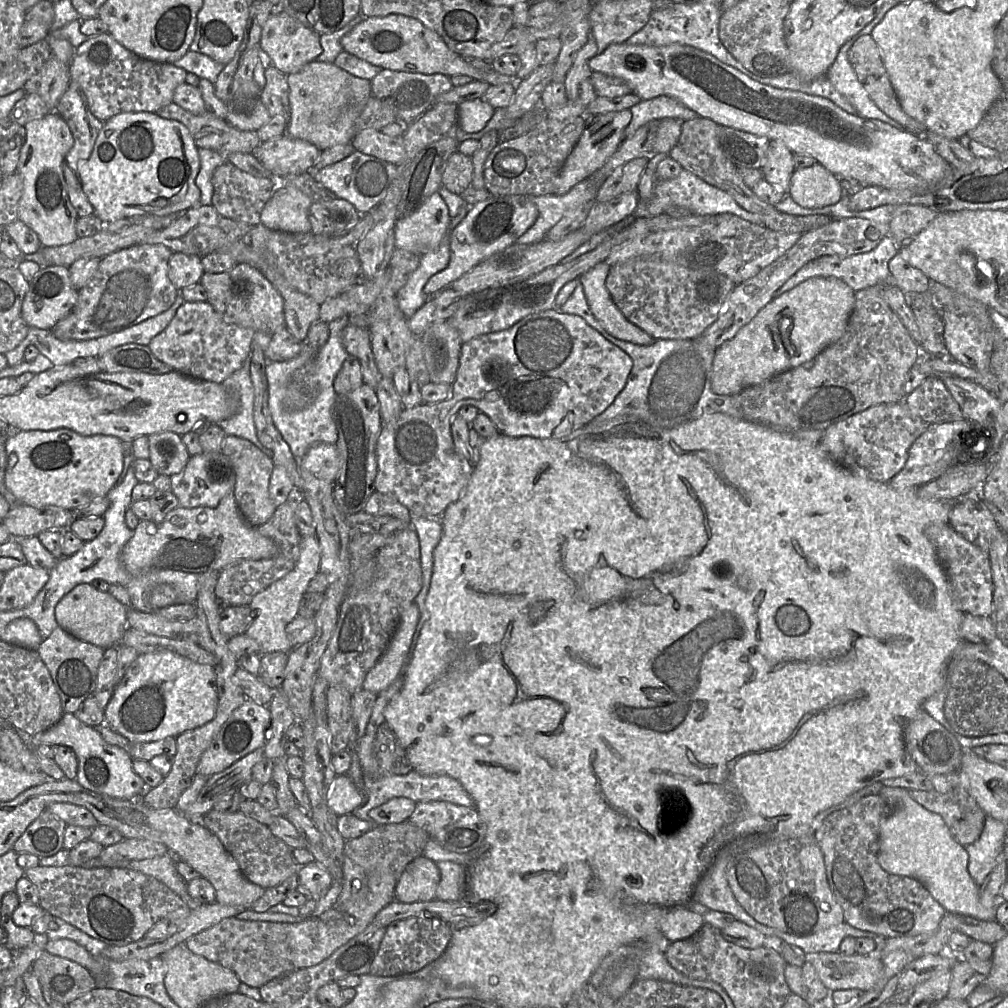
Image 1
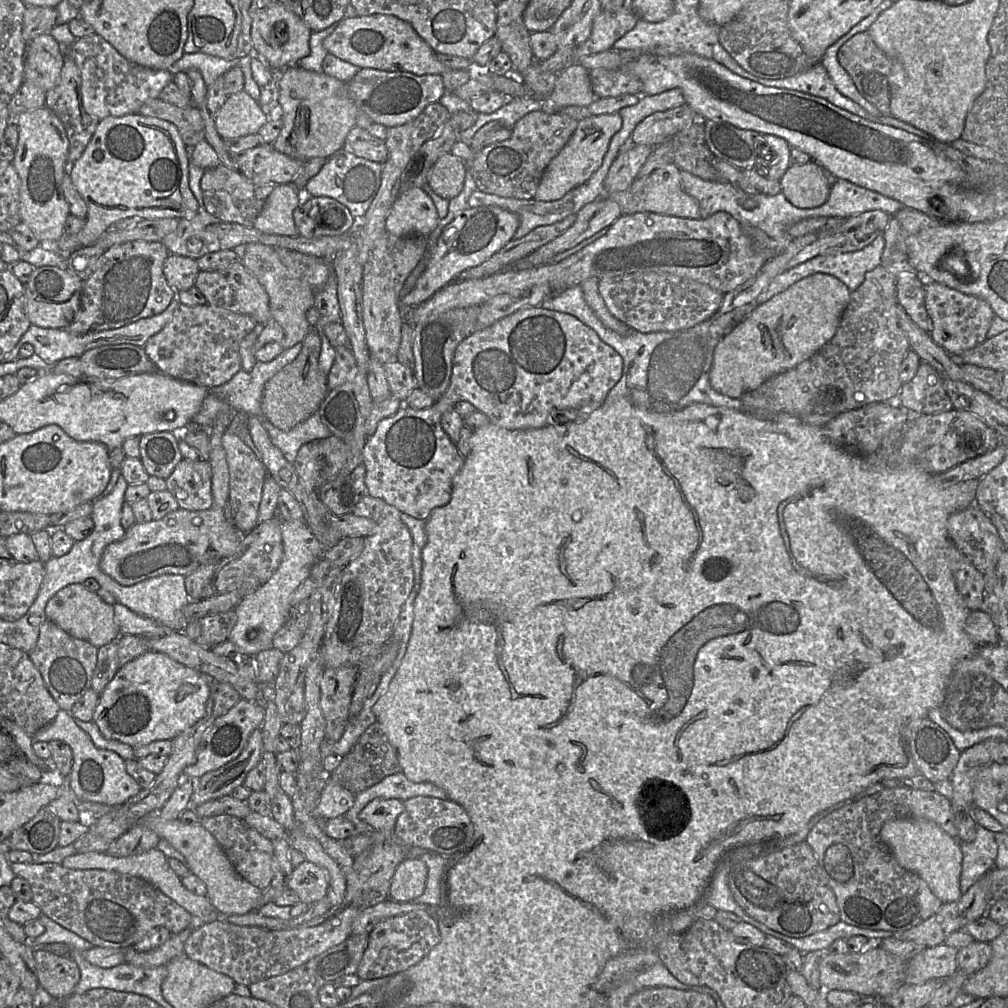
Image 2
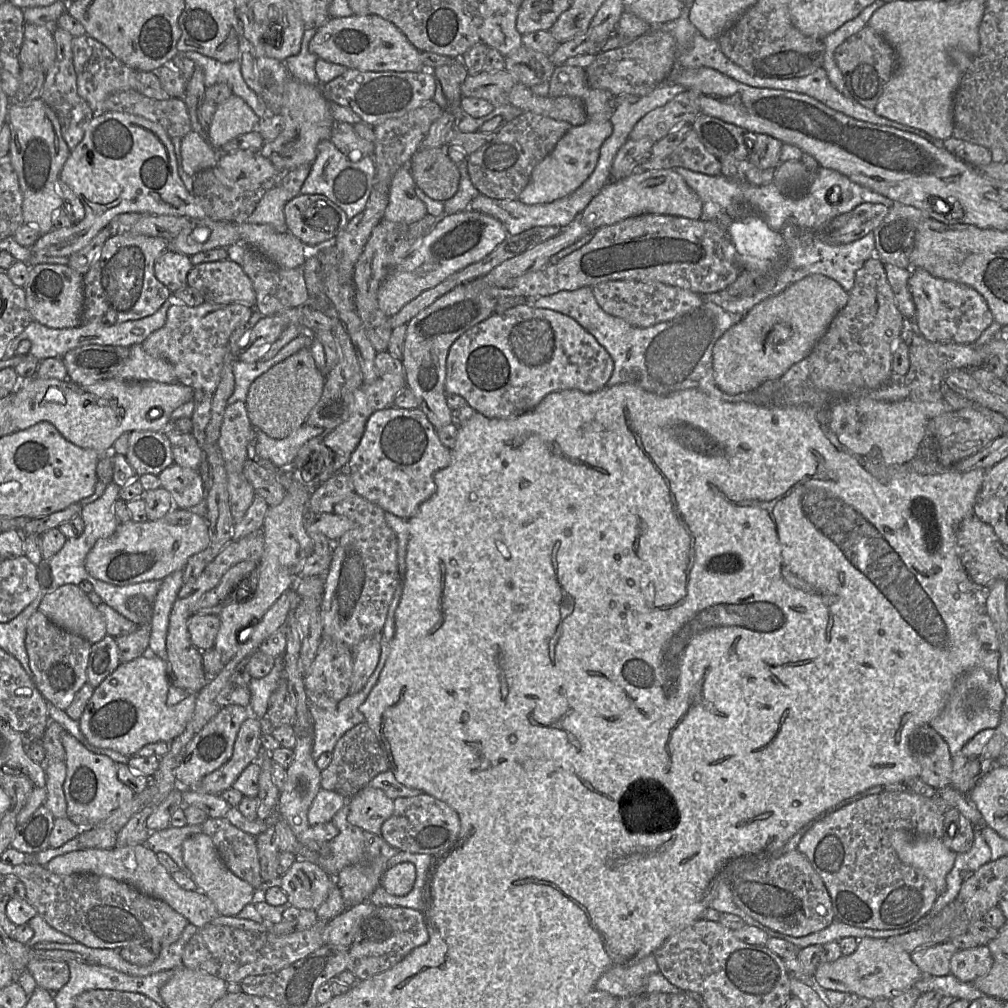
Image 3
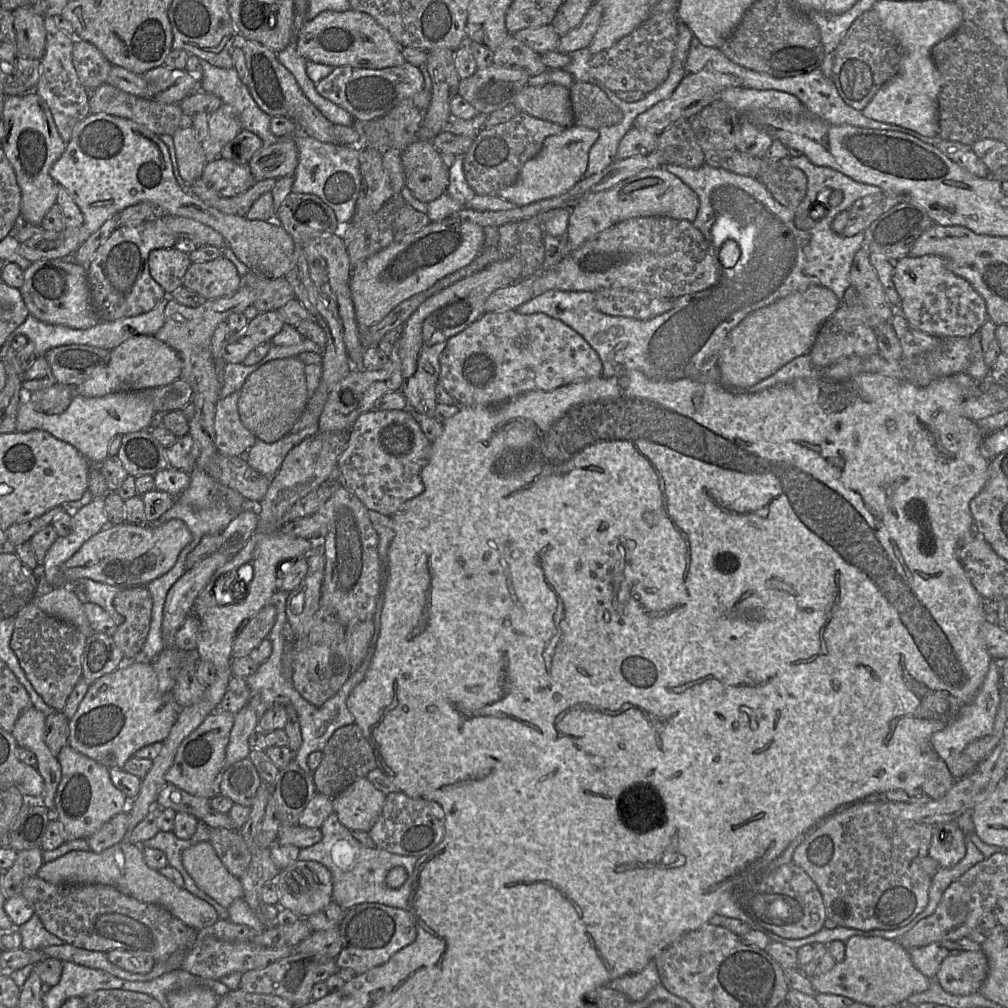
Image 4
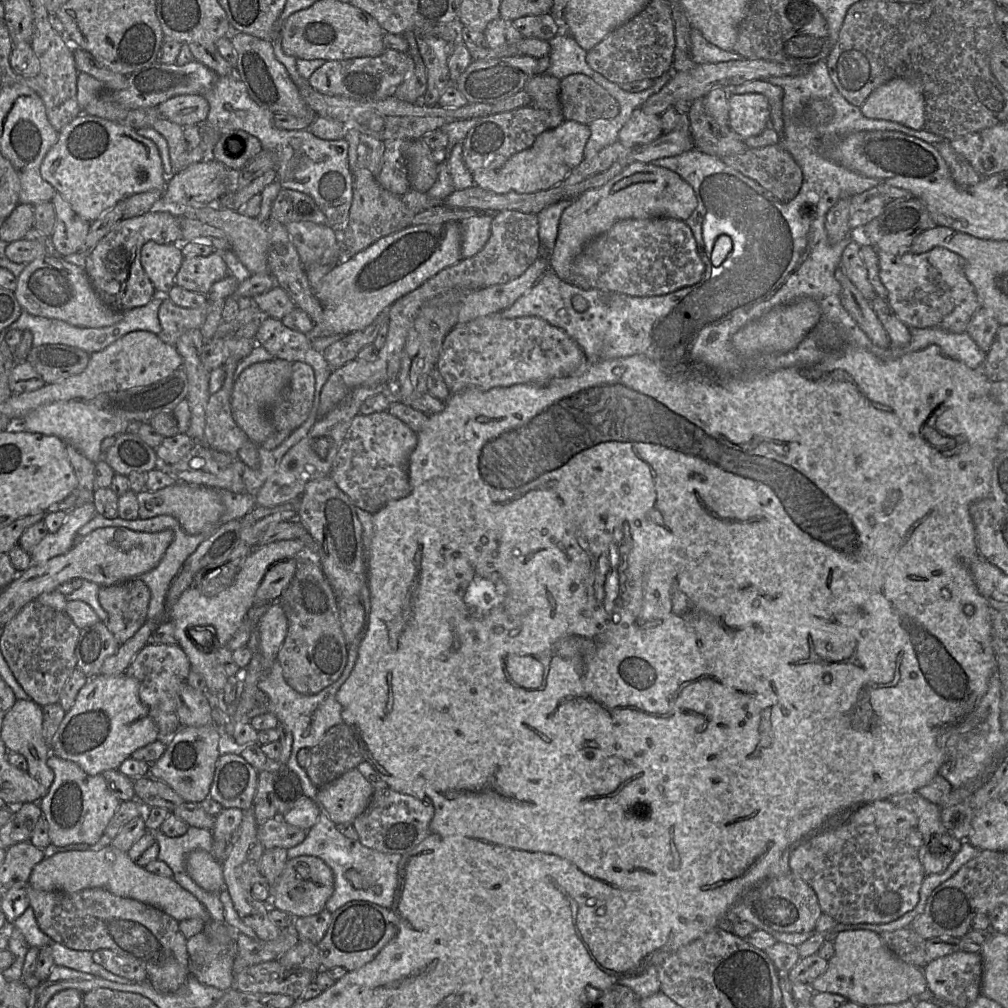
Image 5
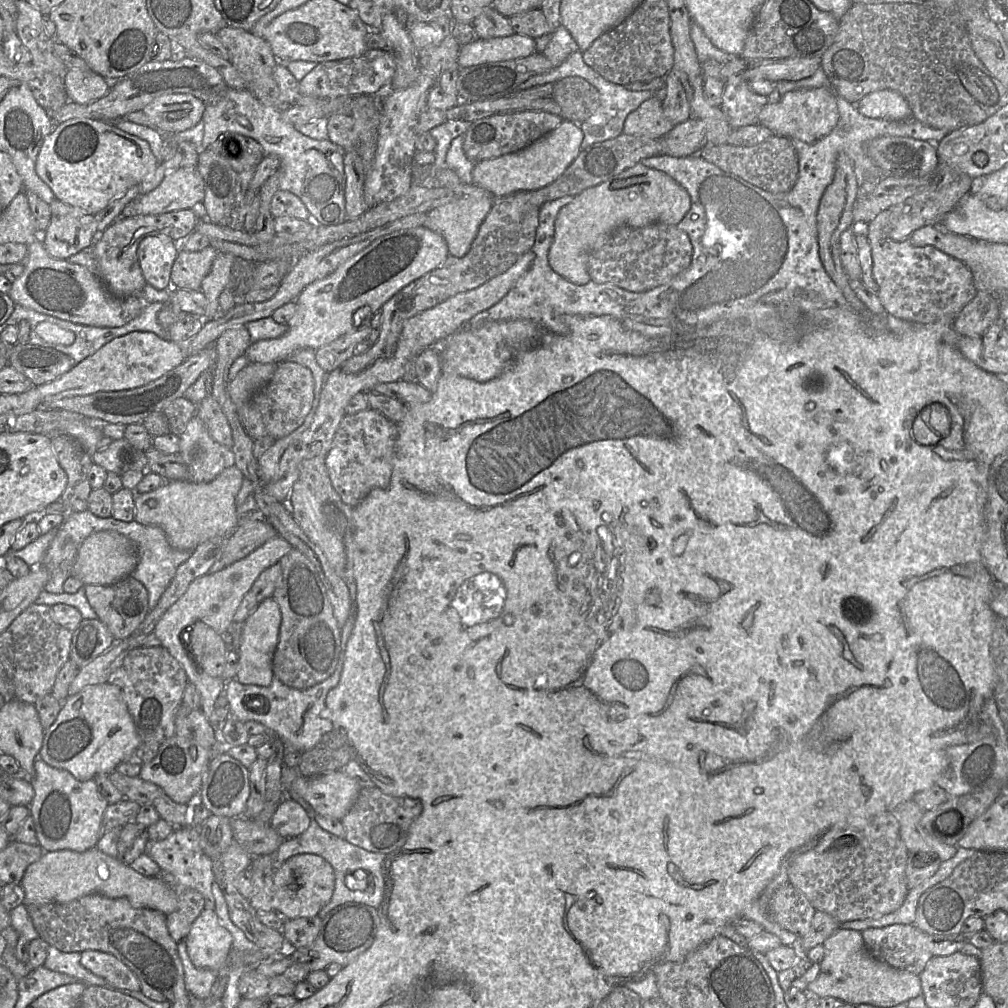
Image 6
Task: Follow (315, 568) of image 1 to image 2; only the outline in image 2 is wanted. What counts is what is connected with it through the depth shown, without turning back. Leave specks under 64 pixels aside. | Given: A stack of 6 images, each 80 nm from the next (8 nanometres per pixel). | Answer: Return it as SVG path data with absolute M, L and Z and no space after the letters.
M282 520L283 558L272 577L255 592L244 597L235 607L237 621L228 636L237 649L237 655L255 656L261 651L273 648L273 637L289 619L293 606L291 595L308 577L323 549L311 533L304 520Z

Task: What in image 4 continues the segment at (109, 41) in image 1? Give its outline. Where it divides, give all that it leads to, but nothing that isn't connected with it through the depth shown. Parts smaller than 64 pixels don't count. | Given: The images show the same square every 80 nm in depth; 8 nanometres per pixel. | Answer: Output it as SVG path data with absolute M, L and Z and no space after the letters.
M74 39L72 61L79 80L86 90L92 92L106 84L112 64L90 42Z

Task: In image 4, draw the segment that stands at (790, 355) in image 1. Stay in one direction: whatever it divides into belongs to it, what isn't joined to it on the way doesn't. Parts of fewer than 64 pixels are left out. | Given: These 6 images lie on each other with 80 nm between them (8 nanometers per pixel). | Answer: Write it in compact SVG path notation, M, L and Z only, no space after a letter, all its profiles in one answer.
M811 285L792 293L746 316L727 335L719 355L719 384L726 389L745 389L772 376L794 358L808 354L822 324L841 306L836 294L824 287Z

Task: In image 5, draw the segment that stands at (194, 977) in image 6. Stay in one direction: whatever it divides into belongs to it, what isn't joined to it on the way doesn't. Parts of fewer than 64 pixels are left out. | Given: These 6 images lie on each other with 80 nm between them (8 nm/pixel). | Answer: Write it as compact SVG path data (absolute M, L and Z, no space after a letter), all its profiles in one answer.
M203 931L187 940L190 969L199 982L223 991L233 988L236 942L237 934L229 944L215 944Z

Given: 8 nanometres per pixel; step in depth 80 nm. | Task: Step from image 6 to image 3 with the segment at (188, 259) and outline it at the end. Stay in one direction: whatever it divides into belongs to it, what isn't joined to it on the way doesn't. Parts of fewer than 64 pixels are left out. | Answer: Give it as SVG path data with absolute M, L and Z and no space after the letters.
M227 259L193 266L187 275L187 286L197 290L204 298L204 302L208 303L243 304L253 308L256 302L250 278L239 264Z

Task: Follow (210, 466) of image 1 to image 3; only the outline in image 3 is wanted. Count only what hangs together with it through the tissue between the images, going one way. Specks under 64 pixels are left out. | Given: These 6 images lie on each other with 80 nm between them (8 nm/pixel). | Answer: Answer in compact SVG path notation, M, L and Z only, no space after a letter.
M173 464L158 476L161 487L167 490L175 507L189 510L206 499L206 487L198 469Z

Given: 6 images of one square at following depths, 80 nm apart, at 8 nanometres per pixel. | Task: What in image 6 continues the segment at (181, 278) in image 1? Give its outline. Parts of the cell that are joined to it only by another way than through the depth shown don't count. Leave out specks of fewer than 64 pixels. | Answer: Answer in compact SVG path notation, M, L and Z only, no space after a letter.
M165 235L144 237L137 249L137 257L142 274L147 282L157 290L171 287L171 269L180 248Z

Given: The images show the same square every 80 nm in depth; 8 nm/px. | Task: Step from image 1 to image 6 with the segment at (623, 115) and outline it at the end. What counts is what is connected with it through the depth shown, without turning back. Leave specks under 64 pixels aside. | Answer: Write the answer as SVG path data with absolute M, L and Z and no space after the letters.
M563 120L559 126L527 148L477 163L472 171L473 183L494 196L544 188L553 183L578 156L582 149L583 137L578 123Z

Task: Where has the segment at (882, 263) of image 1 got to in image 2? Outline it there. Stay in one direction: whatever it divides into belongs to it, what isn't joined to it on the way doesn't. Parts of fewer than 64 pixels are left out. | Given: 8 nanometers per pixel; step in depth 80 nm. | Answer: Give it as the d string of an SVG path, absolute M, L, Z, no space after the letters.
M878 236L871 244L864 247L861 250L848 253L837 253L837 254L826 254L816 256L798 266L776 276L768 285L768 287L762 291L754 302L744 305L730 312L730 316L735 321L736 325L739 325L749 313L756 309L759 305L770 300L772 297L780 294L781 292L788 289L791 285L796 282L816 273L823 273L834 276L843 282L849 289L850 292L855 291L864 281L867 272L873 270L877 266L881 265L881 257L884 250L885 242L882 236Z

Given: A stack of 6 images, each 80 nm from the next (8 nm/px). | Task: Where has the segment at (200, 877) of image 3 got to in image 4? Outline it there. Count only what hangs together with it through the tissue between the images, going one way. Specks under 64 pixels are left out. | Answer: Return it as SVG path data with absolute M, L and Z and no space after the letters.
M209 841L184 850L182 863L196 886L222 907L227 909L236 899L243 898L240 878L227 870Z

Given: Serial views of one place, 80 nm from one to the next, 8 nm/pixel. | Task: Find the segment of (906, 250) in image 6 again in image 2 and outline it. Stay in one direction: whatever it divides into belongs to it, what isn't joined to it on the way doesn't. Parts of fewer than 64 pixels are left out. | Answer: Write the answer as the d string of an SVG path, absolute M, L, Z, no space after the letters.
M924 281L925 307L931 321L931 339L951 356L960 356L986 341L995 313L987 301L936 282Z

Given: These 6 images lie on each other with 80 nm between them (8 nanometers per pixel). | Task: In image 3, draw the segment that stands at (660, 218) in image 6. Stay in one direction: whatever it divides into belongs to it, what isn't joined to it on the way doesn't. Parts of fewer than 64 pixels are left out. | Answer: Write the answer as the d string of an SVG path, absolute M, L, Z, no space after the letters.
M660 169L637 171L622 180L609 181L578 218L590 231L596 231L628 217L642 214L672 215L700 220L701 213L702 202L684 179L674 169Z

